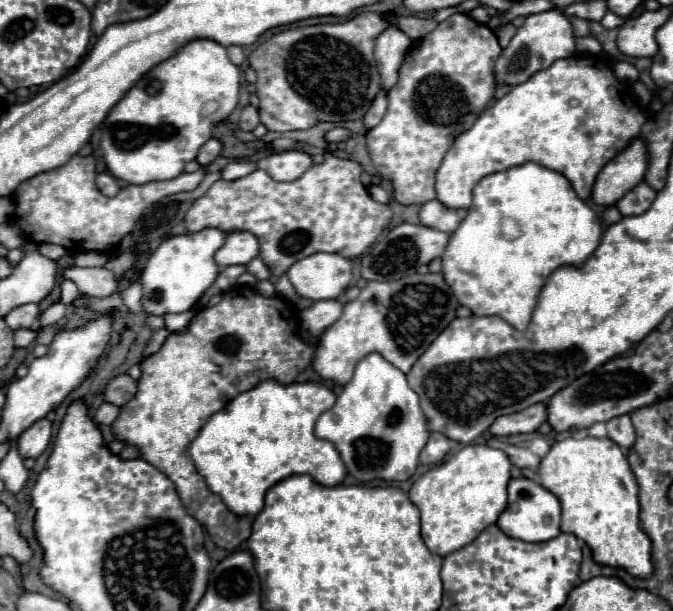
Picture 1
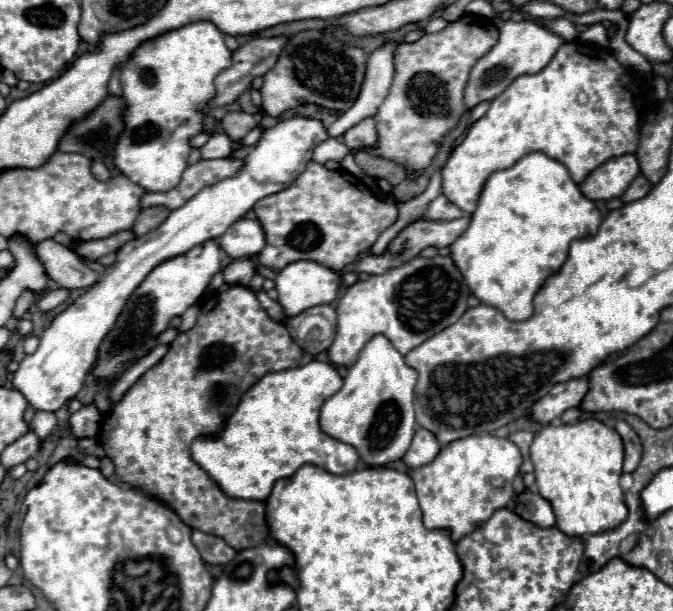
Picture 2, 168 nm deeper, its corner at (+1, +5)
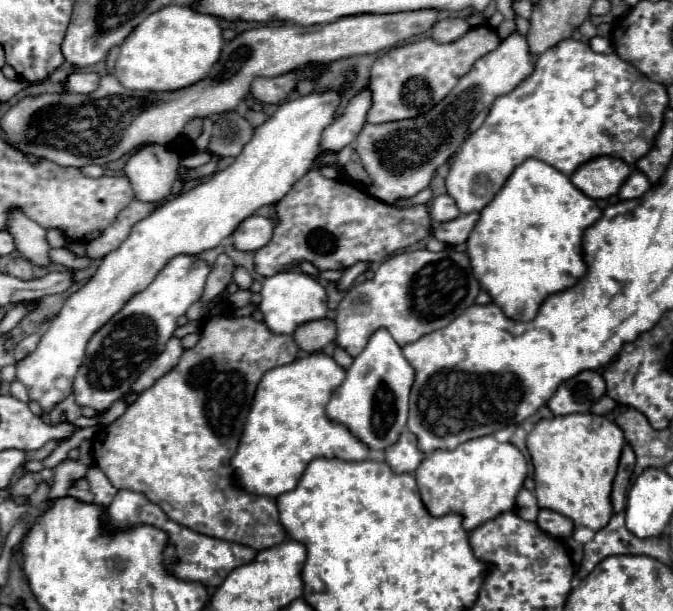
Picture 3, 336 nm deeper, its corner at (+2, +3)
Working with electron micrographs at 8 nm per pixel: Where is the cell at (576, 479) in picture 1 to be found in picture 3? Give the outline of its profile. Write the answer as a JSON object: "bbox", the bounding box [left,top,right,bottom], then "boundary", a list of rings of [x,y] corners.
{"bbox":[527,412,623,528],"boundary":[[[579,412],[539,420],[527,436],[539,506],[571,518],[575,528],[603,528],[603,524],[607,524],[613,516],[611,484],[623,446],[623,430],[607,416]]]}

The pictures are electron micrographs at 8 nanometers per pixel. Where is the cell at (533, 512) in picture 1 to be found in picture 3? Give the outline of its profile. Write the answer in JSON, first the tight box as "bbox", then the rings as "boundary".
{"bbox":[537,510,575,538],"boundary":[[[539,510],[537,524],[555,538],[571,538],[575,532],[575,524],[569,518],[551,510]]]}

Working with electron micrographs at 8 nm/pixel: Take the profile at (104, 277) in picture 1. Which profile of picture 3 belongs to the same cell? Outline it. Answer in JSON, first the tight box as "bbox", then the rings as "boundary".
{"bbox":[5,208,49,266],"boundary":[[[11,208],[7,214],[5,230],[13,236],[15,248],[23,258],[27,258],[39,266],[49,264],[49,256],[47,256],[49,244],[45,238],[47,230],[43,226],[29,220],[19,208]]]}

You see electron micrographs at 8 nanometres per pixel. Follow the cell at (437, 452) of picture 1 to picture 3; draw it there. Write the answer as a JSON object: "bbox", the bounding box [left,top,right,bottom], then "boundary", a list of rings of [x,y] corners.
{"bbox":[385,430,423,472],"boundary":[[[403,430],[395,444],[387,446],[385,450],[385,462],[391,466],[393,472],[415,472],[415,468],[421,464],[423,454],[417,448],[415,436],[411,436],[409,430]]]}

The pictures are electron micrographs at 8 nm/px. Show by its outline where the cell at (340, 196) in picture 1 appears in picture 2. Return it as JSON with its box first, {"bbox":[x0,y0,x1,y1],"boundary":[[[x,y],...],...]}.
{"bbox":[252,162,398,272],"boundary":[[[308,162],[306,170],[288,188],[258,200],[252,210],[266,234],[266,246],[256,256],[256,260],[262,266],[272,268],[276,272],[280,272],[286,264],[296,260],[316,260],[334,270],[342,270],[344,266],[358,260],[360,254],[370,250],[376,238],[396,220],[398,214],[394,204],[376,198],[362,180],[356,180],[344,170],[328,170],[318,162]]]}

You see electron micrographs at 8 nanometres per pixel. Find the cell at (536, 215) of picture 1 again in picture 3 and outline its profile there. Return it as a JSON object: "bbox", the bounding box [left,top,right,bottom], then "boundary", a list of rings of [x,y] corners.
{"bbox":[467,158,601,320],"boundary":[[[529,158],[513,170],[491,204],[481,210],[481,218],[467,240],[467,254],[471,256],[475,278],[481,288],[491,294],[493,302],[505,312],[505,316],[513,320],[533,320],[547,296],[575,286],[577,280],[585,276],[587,264],[583,260],[581,240],[583,232],[593,226],[599,216],[601,210],[597,202],[579,192],[565,174],[541,160]]]}

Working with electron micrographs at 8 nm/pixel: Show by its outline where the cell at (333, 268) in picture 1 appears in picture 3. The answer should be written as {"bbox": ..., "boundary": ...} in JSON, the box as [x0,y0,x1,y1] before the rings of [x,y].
{"bbox":[259,272,327,334],"boundary":[[[279,272],[263,280],[259,310],[263,314],[263,324],[273,334],[293,334],[297,326],[311,320],[323,320],[327,316],[327,294],[325,288],[311,276],[303,272]]]}

